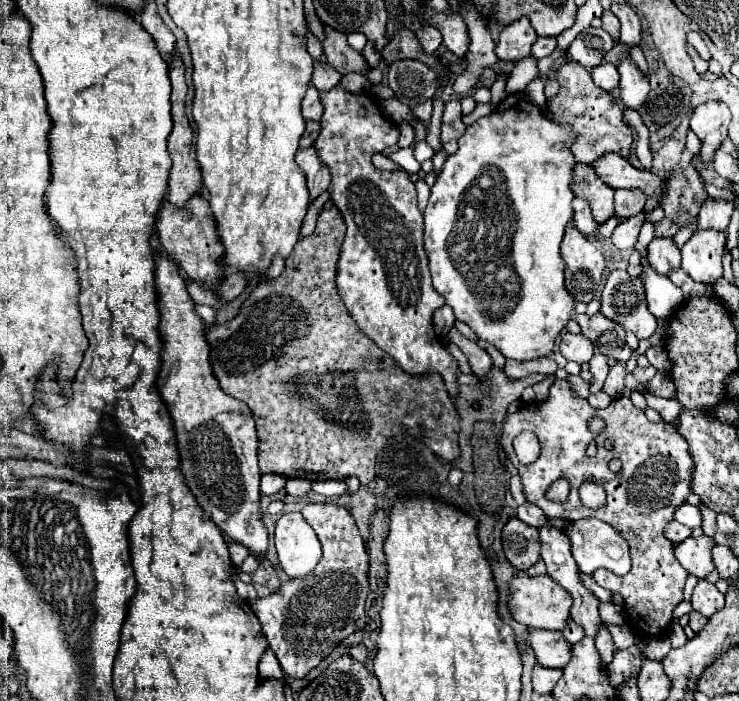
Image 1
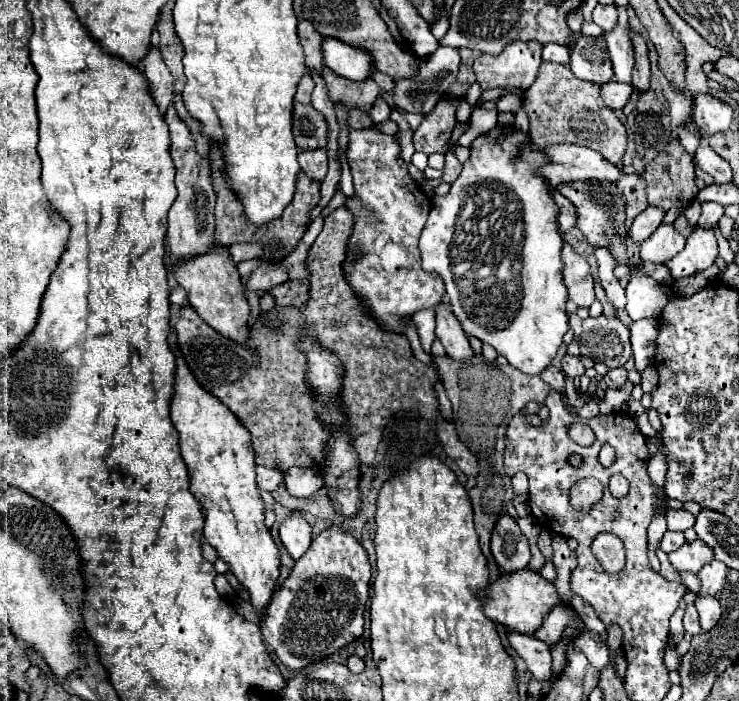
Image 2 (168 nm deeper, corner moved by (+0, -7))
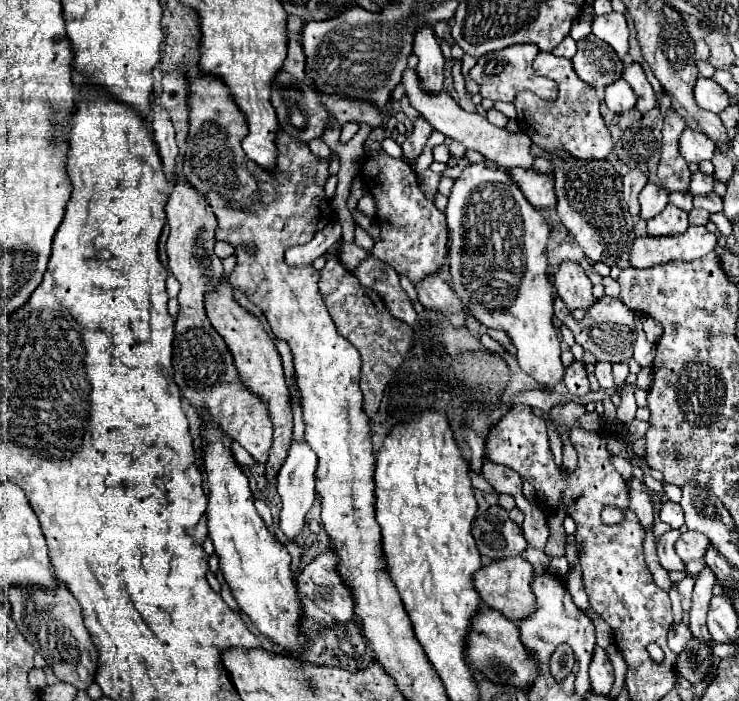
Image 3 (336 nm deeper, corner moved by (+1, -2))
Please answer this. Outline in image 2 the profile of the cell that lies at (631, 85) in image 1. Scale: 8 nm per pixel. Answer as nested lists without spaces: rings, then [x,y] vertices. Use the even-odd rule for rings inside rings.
[[[618,8],[618,24],[614,30],[604,32],[604,42],[608,46],[608,54],[610,54],[610,60],[614,66],[616,80],[630,82],[632,66],[634,66],[634,48],[632,48],[632,40],[630,40],[626,8]]]

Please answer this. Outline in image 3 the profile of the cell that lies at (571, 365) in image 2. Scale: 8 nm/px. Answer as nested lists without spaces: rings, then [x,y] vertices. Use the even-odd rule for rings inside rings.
[[[573,361],[563,375],[563,383],[567,385],[569,393],[575,397],[583,397],[587,395],[589,389],[589,381],[587,381],[587,371],[585,371],[585,363],[583,361]]]

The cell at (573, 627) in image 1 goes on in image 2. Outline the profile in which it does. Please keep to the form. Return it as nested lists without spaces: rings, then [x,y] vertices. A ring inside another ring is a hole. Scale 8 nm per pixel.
[[[556,534],[556,540],[552,540],[552,548],[554,548],[554,568],[556,568],[556,580],[554,580],[554,586],[560,596],[560,600],[566,603],[570,603],[572,596],[574,595],[570,589],[570,576],[572,570],[576,568],[576,554],[568,548],[566,544],[566,538],[558,536]],[[568,583],[569,587],[564,590],[564,584]]]

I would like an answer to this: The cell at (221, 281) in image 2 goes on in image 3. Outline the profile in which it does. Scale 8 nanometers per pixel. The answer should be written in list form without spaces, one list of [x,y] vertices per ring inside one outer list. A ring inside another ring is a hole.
[[[223,277],[219,281],[219,285],[213,287],[213,291],[209,291],[205,295],[205,311],[207,311],[207,317],[209,317],[211,325],[215,327],[215,331],[225,339],[227,347],[231,349],[237,371],[239,371],[243,383],[255,395],[267,399],[267,403],[269,403],[269,417],[273,421],[273,447],[269,451],[269,459],[267,459],[267,465],[265,465],[265,469],[267,469],[265,475],[267,475],[267,479],[273,479],[279,473],[281,465],[285,463],[287,451],[289,451],[291,441],[293,441],[293,413],[291,413],[289,389],[285,385],[281,357],[279,357],[271,337],[265,333],[263,325],[259,323],[259,319],[235,301],[233,287],[231,287],[227,277]]]

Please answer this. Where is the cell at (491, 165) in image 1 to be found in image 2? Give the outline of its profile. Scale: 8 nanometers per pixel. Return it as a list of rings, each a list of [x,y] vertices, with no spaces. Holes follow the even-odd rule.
[[[500,126],[492,128],[486,138],[474,140],[470,160],[464,162],[462,174],[452,182],[450,192],[434,198],[434,208],[430,210],[420,238],[420,252],[424,270],[442,276],[452,312],[462,322],[464,332],[494,346],[496,352],[504,354],[514,368],[534,376],[550,366],[562,346],[562,336],[568,330],[564,308],[568,292],[560,274],[560,250],[564,242],[556,224],[556,206],[548,192],[548,184],[534,174],[536,164],[540,164],[544,156],[530,148],[526,148],[520,158],[512,156],[512,148],[526,142],[528,134]],[[512,190],[522,206],[512,206]]]

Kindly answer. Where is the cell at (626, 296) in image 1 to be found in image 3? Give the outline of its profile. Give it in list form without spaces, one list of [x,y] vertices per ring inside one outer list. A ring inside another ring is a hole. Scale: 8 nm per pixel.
[[[647,315],[641,317],[641,323],[643,323],[643,331],[645,331],[647,339],[649,339],[651,343],[657,343],[657,341],[661,339],[661,335],[663,335],[661,323],[657,323],[655,319],[651,319],[651,317],[647,317]]]

